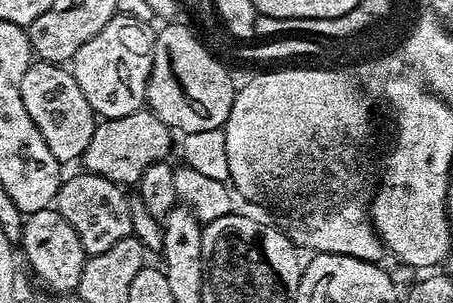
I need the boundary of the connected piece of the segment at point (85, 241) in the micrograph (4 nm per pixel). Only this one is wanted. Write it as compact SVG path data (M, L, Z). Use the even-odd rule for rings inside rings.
M78 172L60 180L53 207L63 216L65 223L77 231L84 254L92 257L101 255L101 251L109 251L113 243L121 243L121 239L132 236L133 215L129 215L129 197L123 194L124 186L120 182L96 173Z

